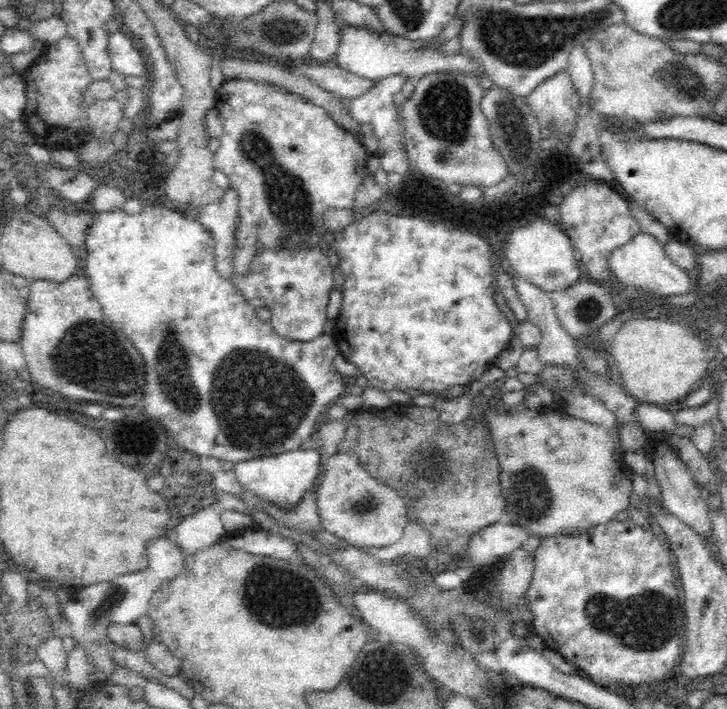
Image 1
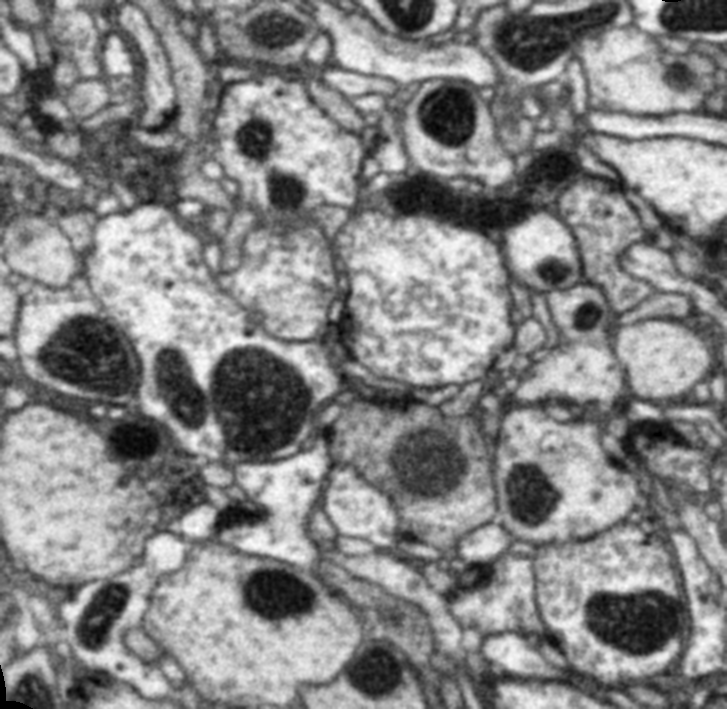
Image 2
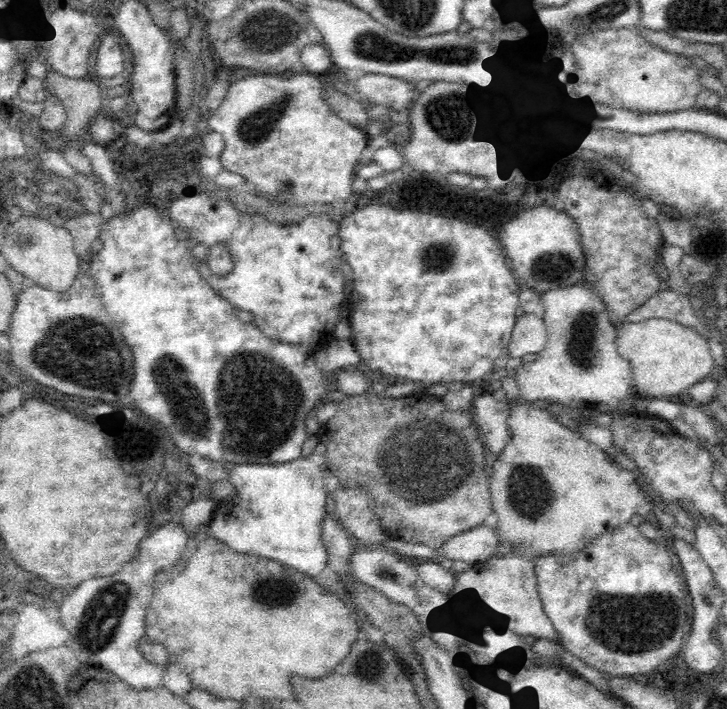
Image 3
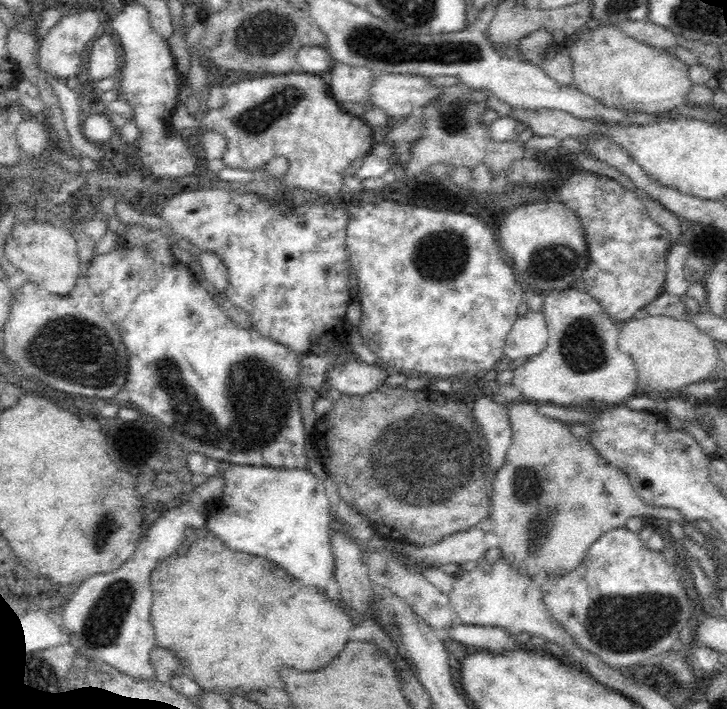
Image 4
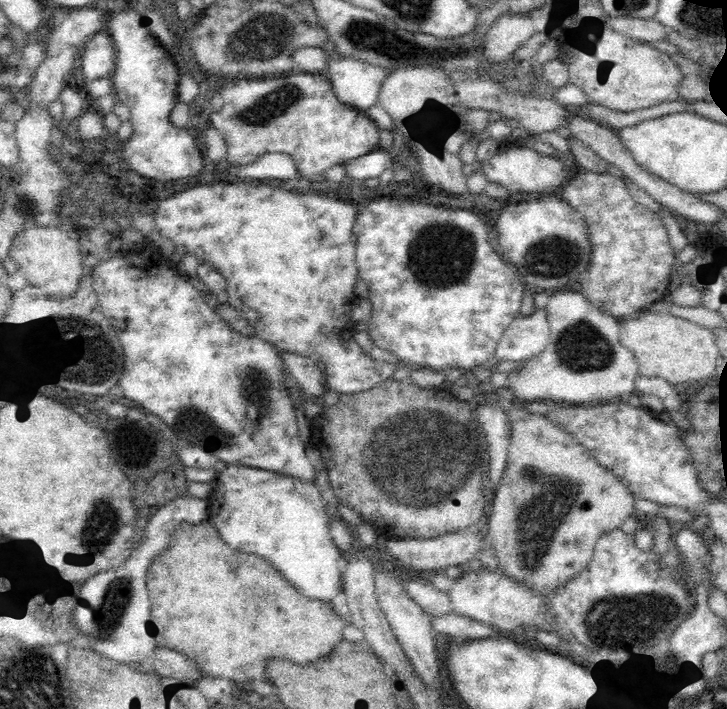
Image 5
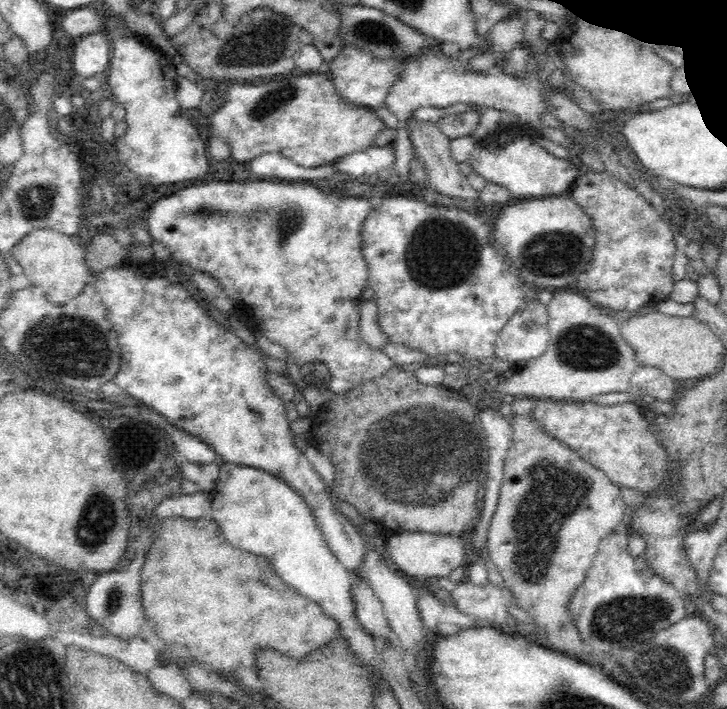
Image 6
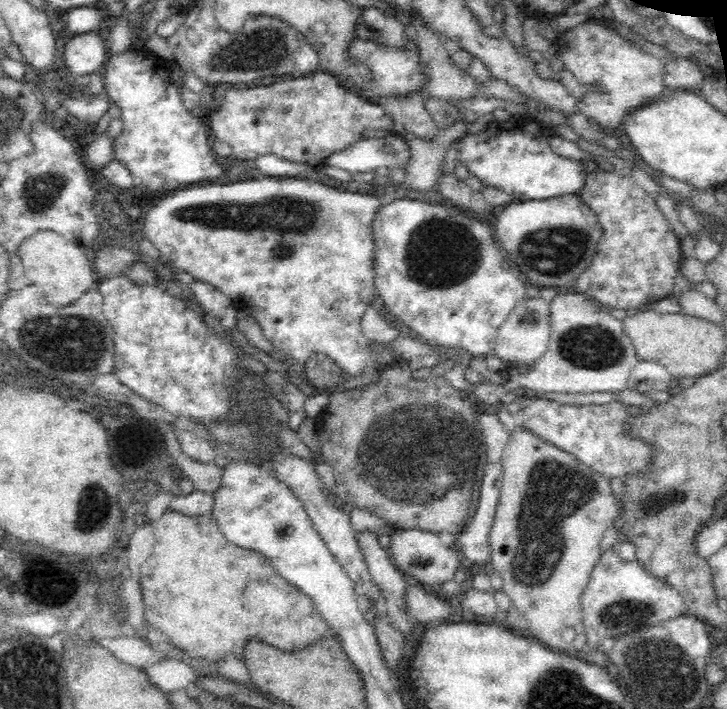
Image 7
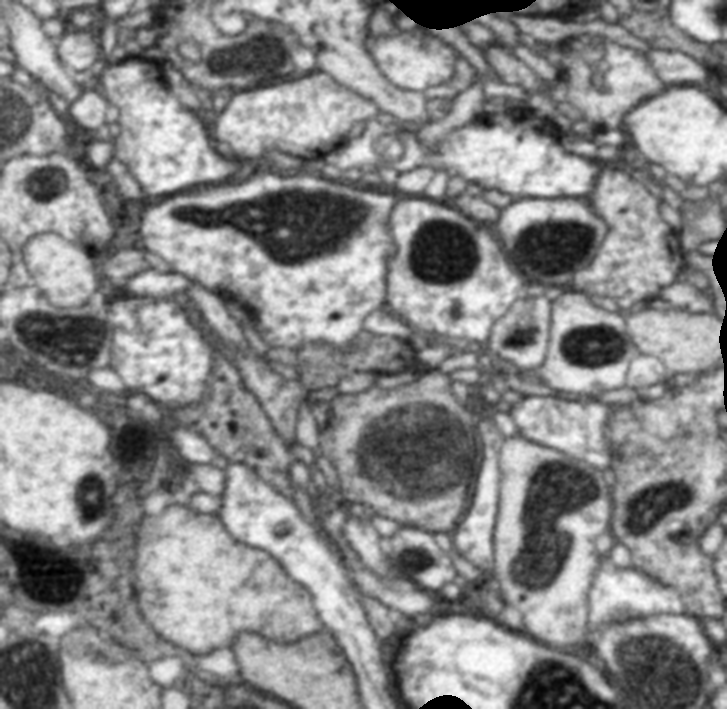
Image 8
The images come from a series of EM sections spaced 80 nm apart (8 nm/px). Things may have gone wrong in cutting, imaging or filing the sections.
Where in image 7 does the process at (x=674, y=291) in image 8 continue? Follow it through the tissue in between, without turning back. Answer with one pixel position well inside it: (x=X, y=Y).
(x=692, y=303)

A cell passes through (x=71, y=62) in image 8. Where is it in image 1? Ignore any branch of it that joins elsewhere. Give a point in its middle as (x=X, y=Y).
(x=124, y=57)

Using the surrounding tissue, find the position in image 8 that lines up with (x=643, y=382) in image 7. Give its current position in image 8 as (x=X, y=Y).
(x=643, y=382)

